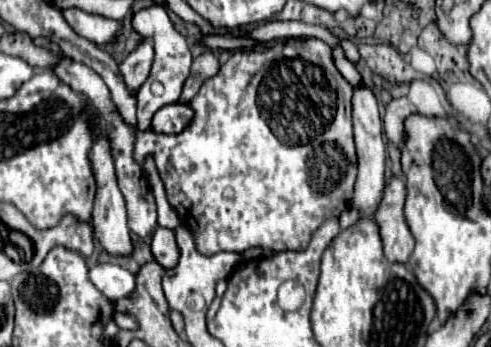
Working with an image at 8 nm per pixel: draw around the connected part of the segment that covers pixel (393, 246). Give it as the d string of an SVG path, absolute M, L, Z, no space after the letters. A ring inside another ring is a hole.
M393 178L383 194L383 200L375 212L375 222L381 230L383 252L391 262L407 262L415 238L409 232L405 218L403 218L403 204L405 204L405 182L401 178Z

